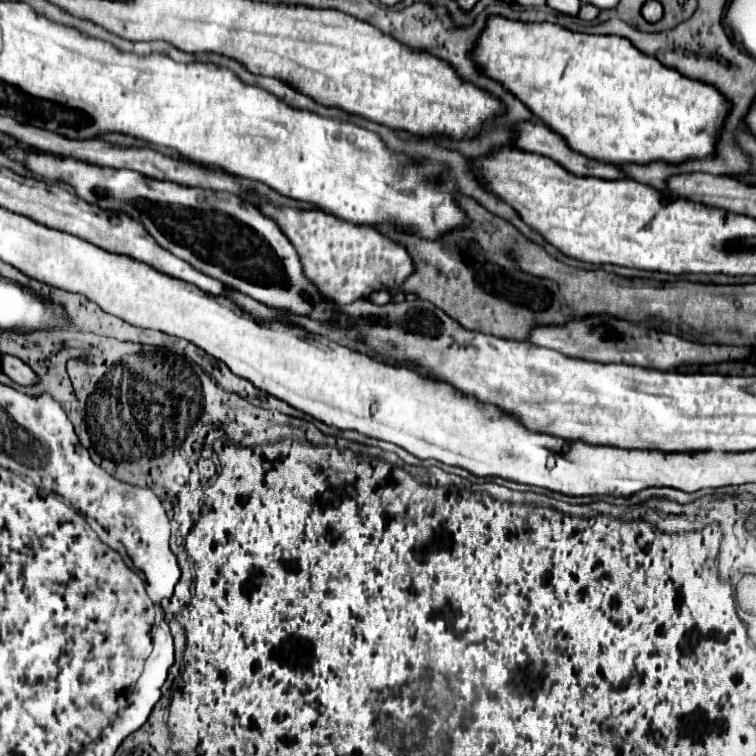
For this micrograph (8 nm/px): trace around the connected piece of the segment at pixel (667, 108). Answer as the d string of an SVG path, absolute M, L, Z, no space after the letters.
M489 17L487 21L487 29L481 35L481 41L475 47L475 61L481 65L481 69L503 83L505 89L509 89L511 93L515 93L533 113L537 113L537 117L553 131L557 131L571 149L575 149L577 153L589 157L589 159L597 159L597 161L605 161L605 163L613 163L613 165L627 165L627 163L639 163L639 165L647 165L647 163L655 163L655 161L663 161L669 165L679 165L685 163L689 159L713 159L717 157L717 143L719 143L719 133L721 127L729 115L729 111L733 109L733 103L727 97L721 97L721 91L715 85L709 85L705 81L697 81L697 79L689 79L685 75L681 75L677 69L665 67L661 63L655 61L655 57L649 57L645 53L641 53L629 39L625 37L609 37L609 35L585 35L585 33L573 33L561 25L555 23L521 23L521 21L509 21L503 17Z

